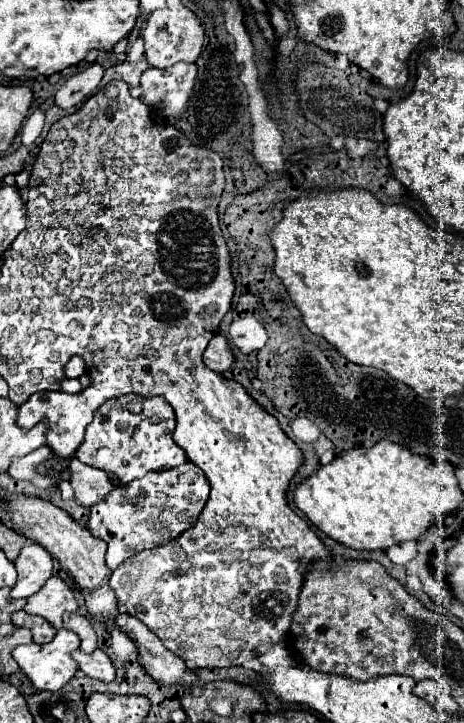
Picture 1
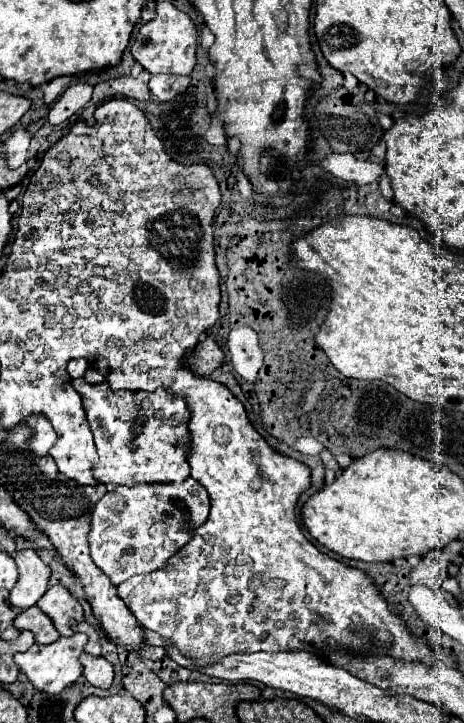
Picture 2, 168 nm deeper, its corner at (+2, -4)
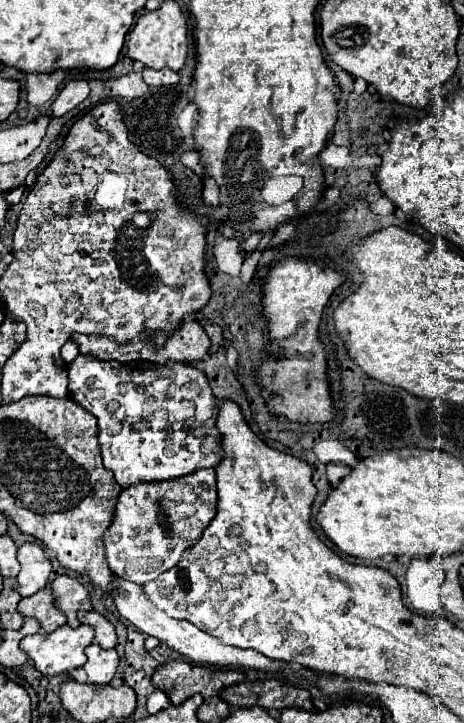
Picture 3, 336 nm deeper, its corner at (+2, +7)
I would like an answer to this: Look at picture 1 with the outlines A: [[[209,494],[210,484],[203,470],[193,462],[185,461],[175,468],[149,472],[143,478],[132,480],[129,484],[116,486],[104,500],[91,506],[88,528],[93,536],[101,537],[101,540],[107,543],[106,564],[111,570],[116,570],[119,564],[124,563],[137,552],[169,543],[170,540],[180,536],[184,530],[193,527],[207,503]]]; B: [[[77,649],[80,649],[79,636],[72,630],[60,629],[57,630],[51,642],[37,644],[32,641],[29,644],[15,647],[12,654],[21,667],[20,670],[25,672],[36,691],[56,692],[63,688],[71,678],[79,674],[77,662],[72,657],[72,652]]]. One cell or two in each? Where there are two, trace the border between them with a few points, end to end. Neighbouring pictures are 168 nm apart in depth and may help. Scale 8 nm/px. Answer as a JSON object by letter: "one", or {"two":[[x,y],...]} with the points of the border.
{"A":"one","B":"one"}

